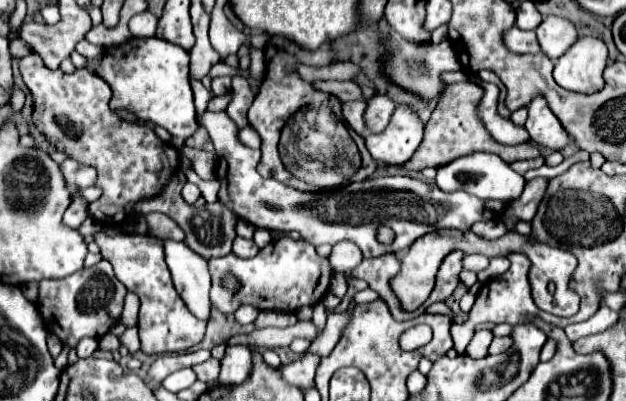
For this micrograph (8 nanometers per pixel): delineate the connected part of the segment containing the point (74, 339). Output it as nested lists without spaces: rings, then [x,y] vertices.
[[[99,260],[91,268],[83,268],[71,276],[59,280],[39,282],[37,308],[45,322],[45,328],[61,340],[63,346],[77,346],[85,336],[101,338],[119,320],[123,310],[127,288],[115,278],[113,268],[107,260]]]

